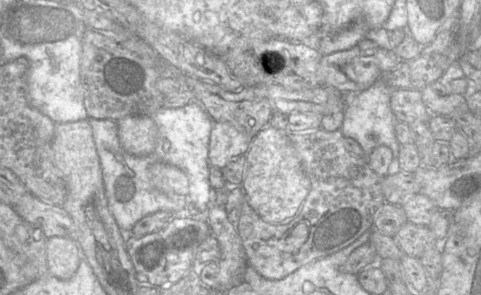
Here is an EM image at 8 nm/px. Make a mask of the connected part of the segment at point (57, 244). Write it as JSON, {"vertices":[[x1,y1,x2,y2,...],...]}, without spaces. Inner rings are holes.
{"vertices":[[53,236,46,240,48,272,61,279,70,279,77,271,82,254,77,242,68,237]]}

